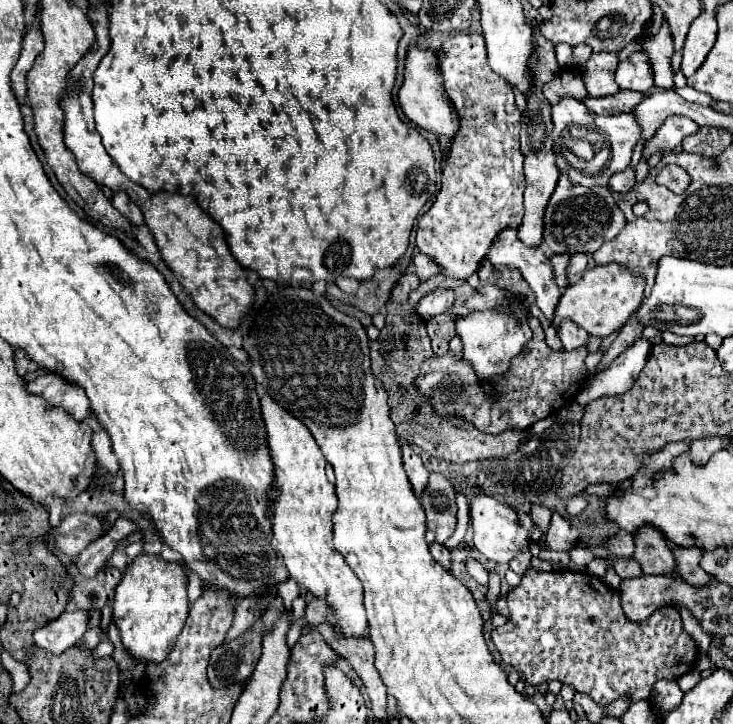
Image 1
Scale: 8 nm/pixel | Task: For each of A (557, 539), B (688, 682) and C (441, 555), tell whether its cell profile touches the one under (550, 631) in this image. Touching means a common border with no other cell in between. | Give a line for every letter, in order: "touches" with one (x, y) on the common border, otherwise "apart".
A: apart
B: touches (684, 673)
C: apart

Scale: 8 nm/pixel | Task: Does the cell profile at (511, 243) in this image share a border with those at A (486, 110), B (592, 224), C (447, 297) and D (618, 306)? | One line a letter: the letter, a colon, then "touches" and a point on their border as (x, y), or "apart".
A: touches (496, 237)
B: touches (546, 250)
C: apart
D: touches (556, 307)

